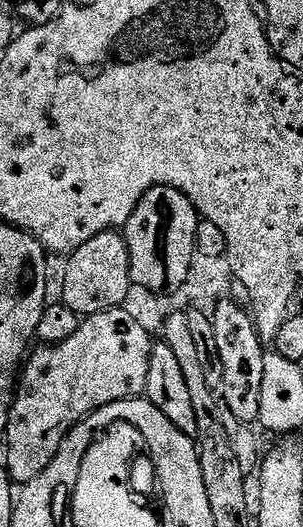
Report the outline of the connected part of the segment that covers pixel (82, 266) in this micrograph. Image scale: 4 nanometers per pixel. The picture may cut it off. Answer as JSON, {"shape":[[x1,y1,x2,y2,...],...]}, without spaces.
{"shape":[[108,230,99,236,91,236,87,244,68,255,69,267,65,270,65,283,61,286,60,301,71,312,88,316,116,310,126,305,129,290,133,286,131,260,127,252,124,233]]}

